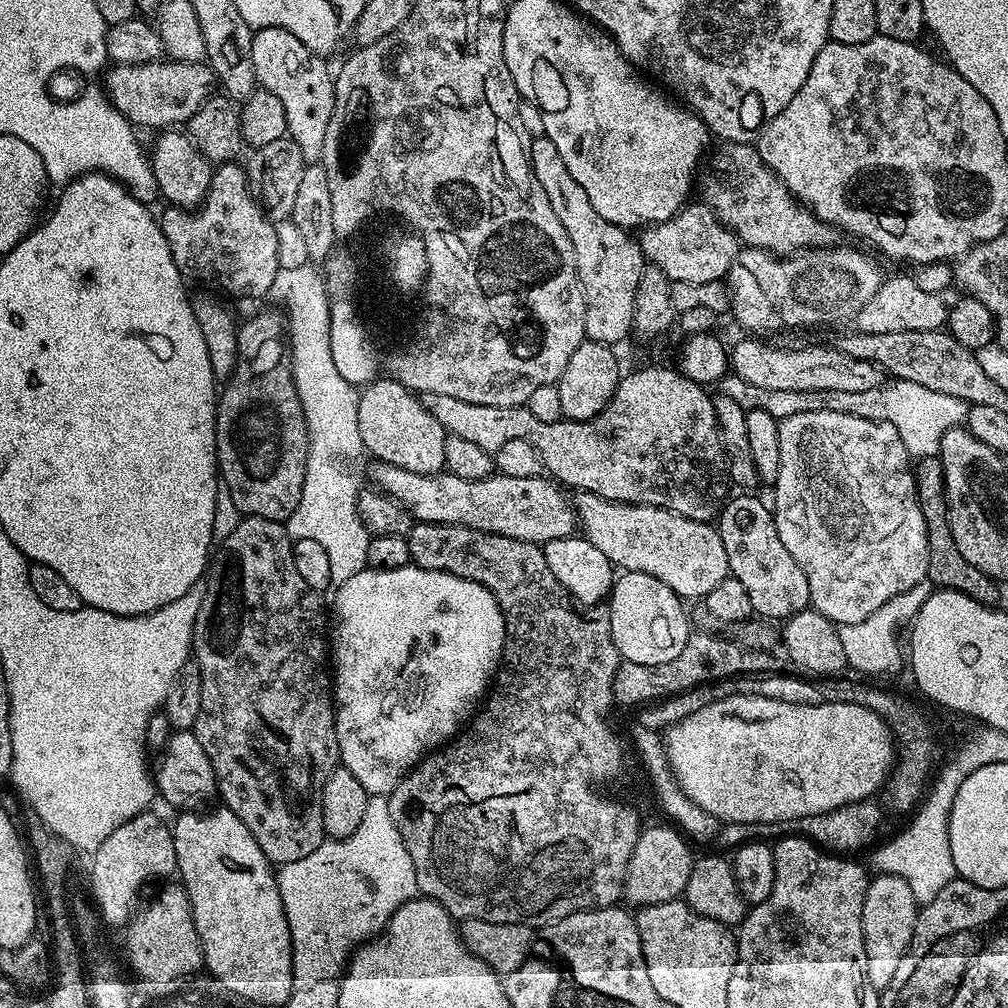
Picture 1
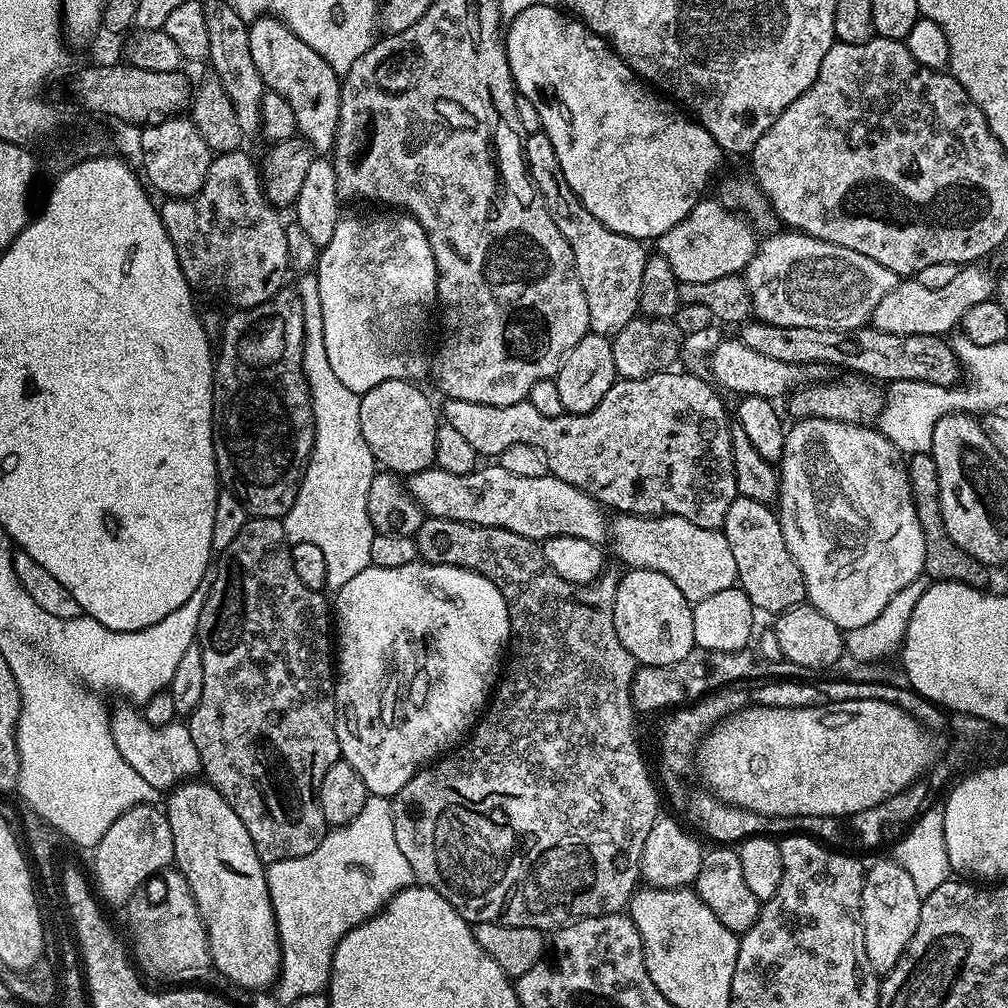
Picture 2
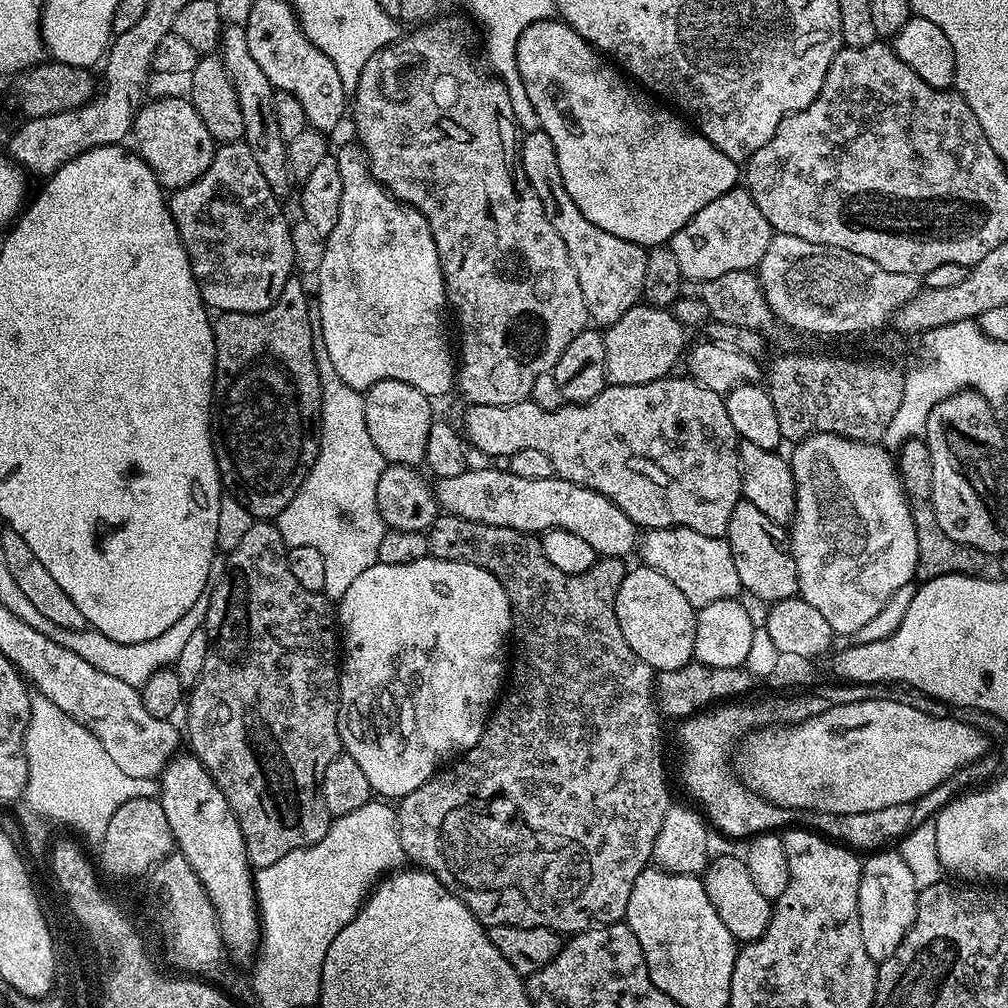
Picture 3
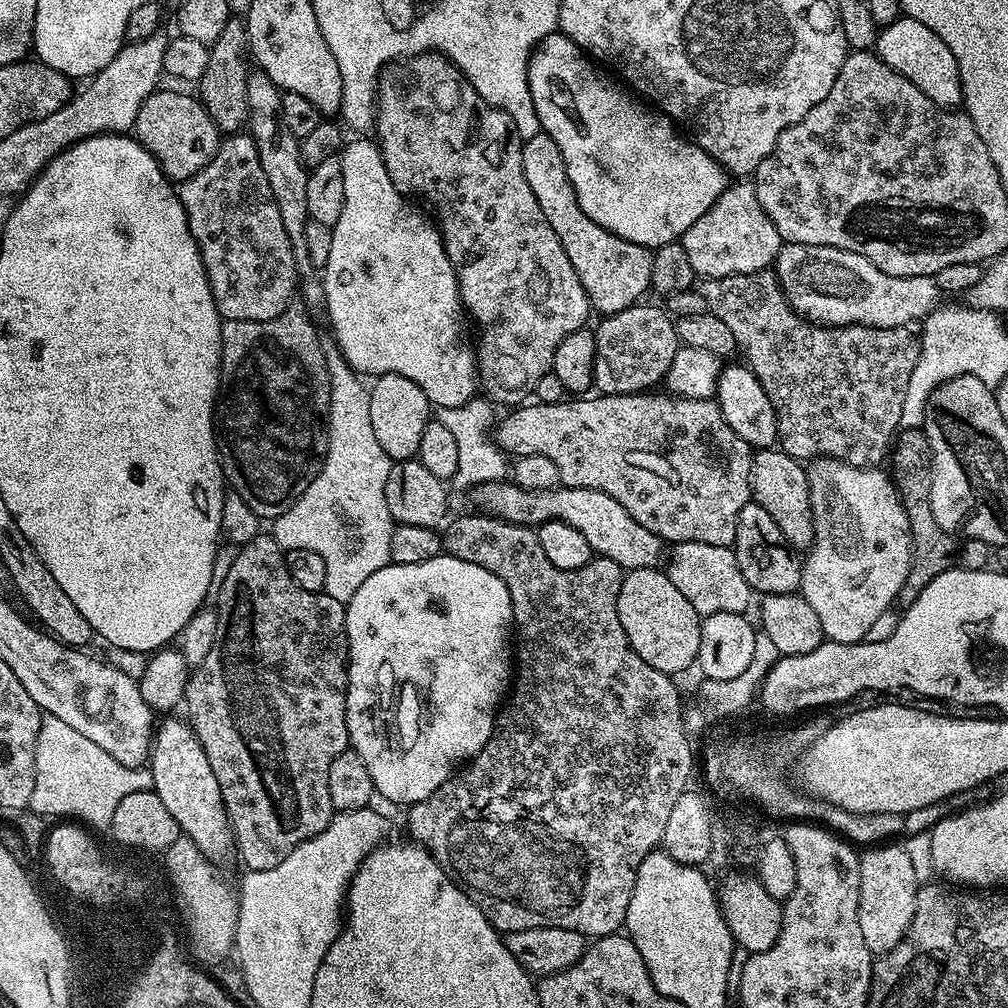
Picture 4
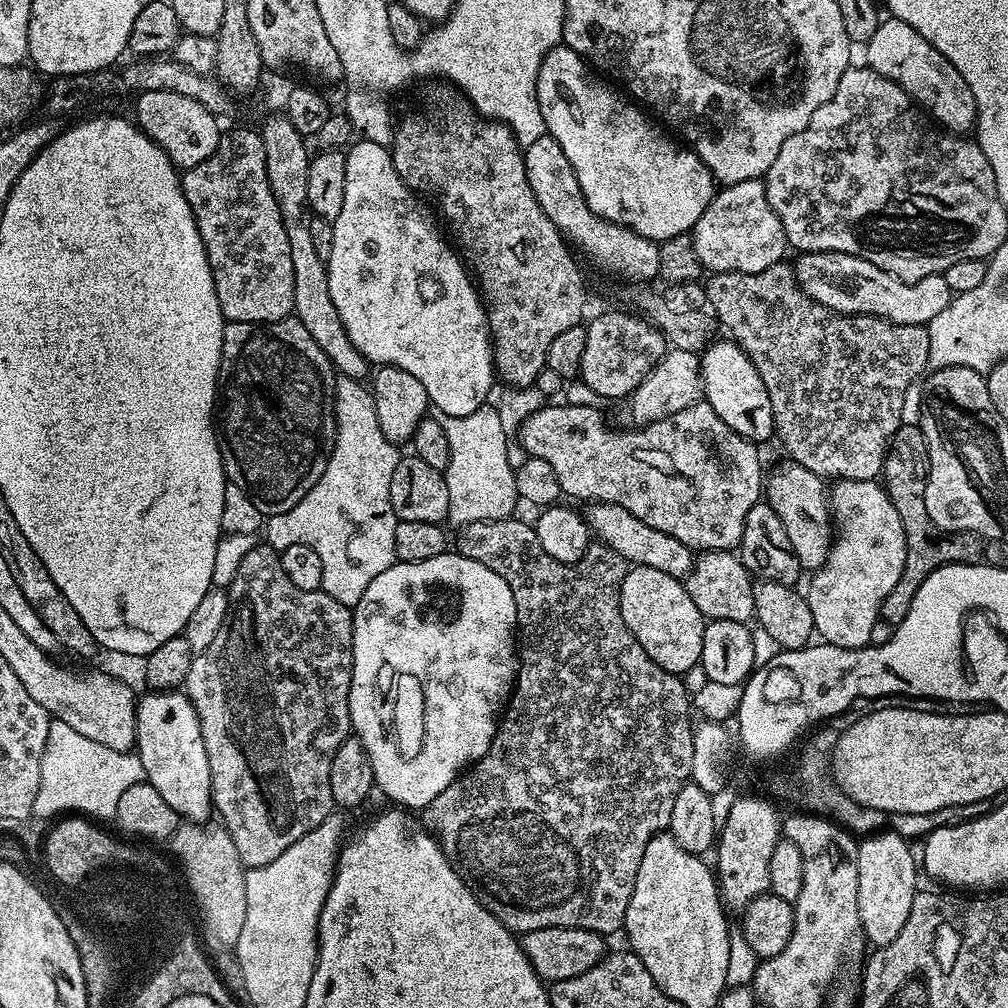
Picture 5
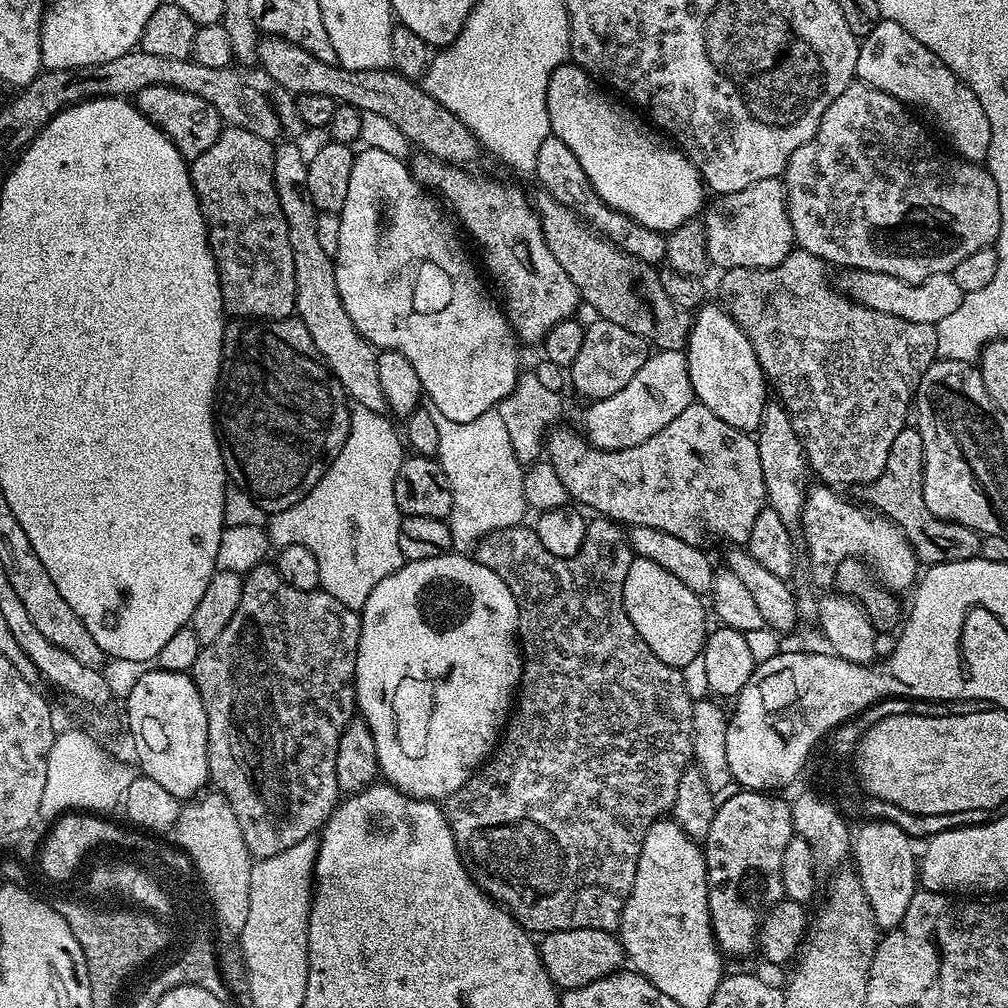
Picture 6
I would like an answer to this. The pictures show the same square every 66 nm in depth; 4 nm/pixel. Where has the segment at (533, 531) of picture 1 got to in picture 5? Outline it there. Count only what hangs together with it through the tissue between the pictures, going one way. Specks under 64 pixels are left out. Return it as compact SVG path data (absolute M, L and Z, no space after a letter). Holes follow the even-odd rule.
M589 503L587 508L586 519L593 537L610 546L610 550L618 550L629 565L650 566L650 570L662 570L662 574L670 574L678 581L692 575L694 553L691 548L682 546L678 538L670 538L670 534L662 534L662 530L654 530L654 526L646 526L646 522L634 518L630 510L622 510L622 506Z

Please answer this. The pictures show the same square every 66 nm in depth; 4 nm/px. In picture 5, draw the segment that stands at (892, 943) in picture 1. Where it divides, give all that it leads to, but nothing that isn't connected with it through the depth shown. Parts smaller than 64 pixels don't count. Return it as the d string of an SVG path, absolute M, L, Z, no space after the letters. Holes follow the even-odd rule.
M881 830L858 844L858 910L860 925L864 927L865 941L873 949L885 948L906 926L910 906L914 902L918 885L918 860L912 857L908 844L896 832Z

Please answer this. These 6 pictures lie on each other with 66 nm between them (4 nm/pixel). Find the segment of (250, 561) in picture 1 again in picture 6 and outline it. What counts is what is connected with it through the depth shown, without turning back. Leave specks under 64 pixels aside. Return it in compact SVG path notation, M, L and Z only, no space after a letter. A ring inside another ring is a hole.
M263 562L250 569L243 577L243 582L241 601L234 612L234 618L230 618L226 630L222 630L222 634L218 634L214 642L201 647L190 675L198 686L202 706L206 706L208 775L211 783L216 783L215 791L224 796L230 810L234 810L234 818L238 818L238 826L242 829L242 842L246 842L249 856L265 860L274 854L282 854L282 850L290 850L290 846L294 846L294 842L302 842L302 838L316 836L341 799L338 778L334 774L334 762L338 758L338 742L342 738L342 730L346 730L357 711L356 659L360 641L360 614L357 609L342 606L342 602L338 602L338 598L328 592L303 592L290 586L280 577L275 563L272 562Z

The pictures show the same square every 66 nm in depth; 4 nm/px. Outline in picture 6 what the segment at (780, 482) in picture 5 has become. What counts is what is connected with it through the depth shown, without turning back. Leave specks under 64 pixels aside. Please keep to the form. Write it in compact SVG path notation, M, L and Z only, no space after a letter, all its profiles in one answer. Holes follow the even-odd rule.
M823 482L817 485L817 488L816 485L809 487L804 497L799 526L799 531L804 532L804 544L808 547L808 560L812 563L813 574L822 575L824 568L839 569L847 556L853 556L856 560L865 560L872 567L873 574L881 580L877 581L887 591L901 594L908 587L909 591L918 580L918 561L903 530L891 520L873 514L867 507L843 500L835 487Z

